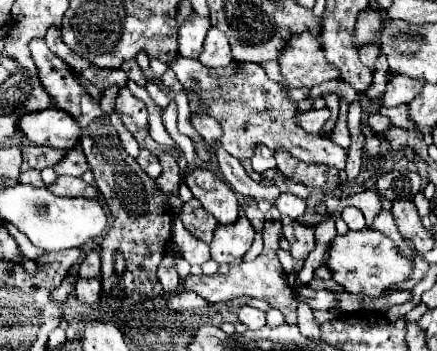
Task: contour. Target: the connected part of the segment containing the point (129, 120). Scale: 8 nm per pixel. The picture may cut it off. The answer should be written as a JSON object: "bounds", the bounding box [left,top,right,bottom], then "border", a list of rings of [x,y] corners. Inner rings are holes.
{"bounds":[115,91,175,153],"border":[[[119,91],[117,95],[117,105],[115,109],[119,111],[125,127],[133,133],[133,137],[139,141],[139,145],[143,149],[149,149],[153,153],[161,153],[161,151],[171,151],[175,153],[175,149],[171,147],[161,147],[159,143],[155,143],[149,135],[149,123],[147,123],[147,107],[141,99],[133,97],[131,91]]]}

